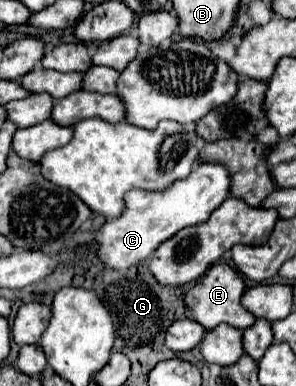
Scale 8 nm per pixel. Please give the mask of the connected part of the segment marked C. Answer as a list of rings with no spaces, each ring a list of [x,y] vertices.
[[[198,162],[194,164],[190,176],[174,180],[168,188],[158,192],[130,190],[124,196],[126,212],[122,218],[106,222],[98,232],[96,240],[100,244],[98,256],[112,268],[126,270],[132,264],[144,262],[160,242],[174,236],[180,228],[204,222],[214,208],[218,208],[230,196],[230,170],[224,164]]]

